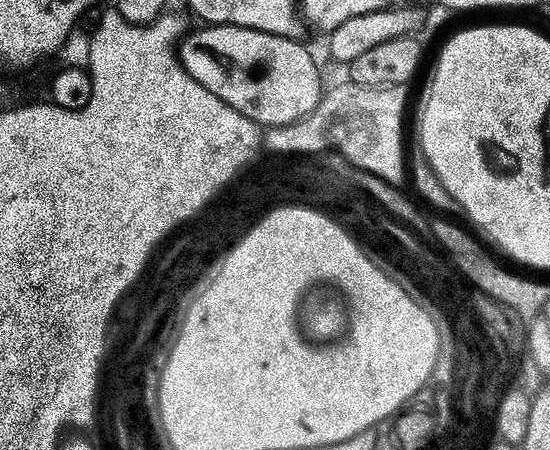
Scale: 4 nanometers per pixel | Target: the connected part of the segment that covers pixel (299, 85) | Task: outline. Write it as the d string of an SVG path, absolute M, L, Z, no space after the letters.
M209 24L200 26L197 32L189 31L178 45L180 65L206 90L218 94L222 102L234 106L246 118L255 124L275 126L293 124L308 116L318 106L322 95L320 72L316 69L316 60L300 45L299 39L278 34L266 34L262 30L246 30L246 26L226 26Z

